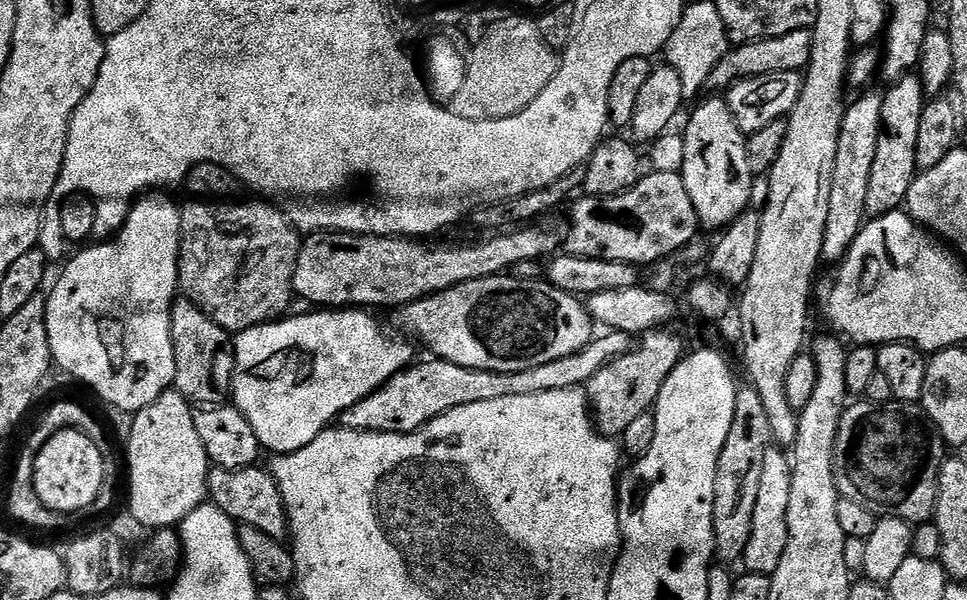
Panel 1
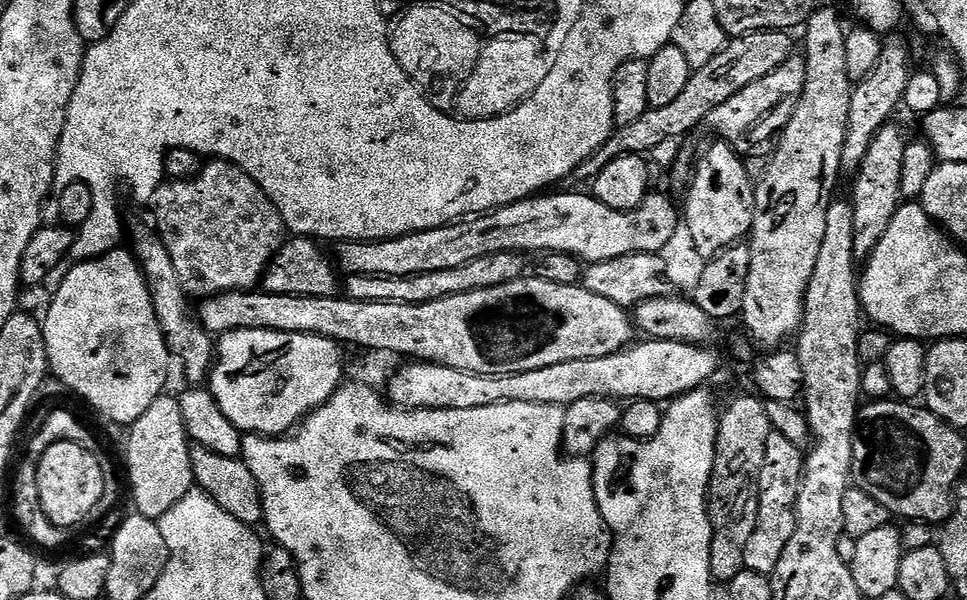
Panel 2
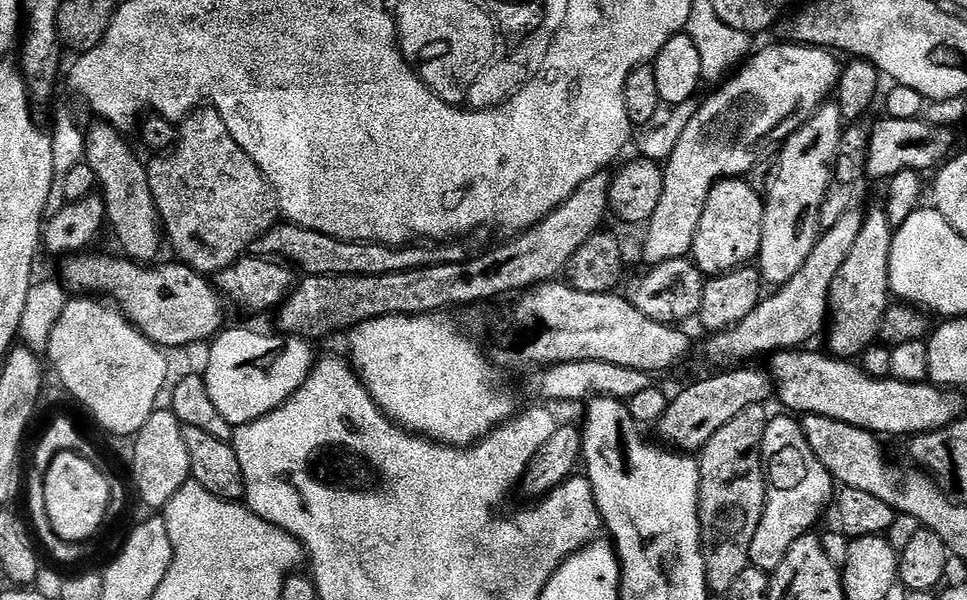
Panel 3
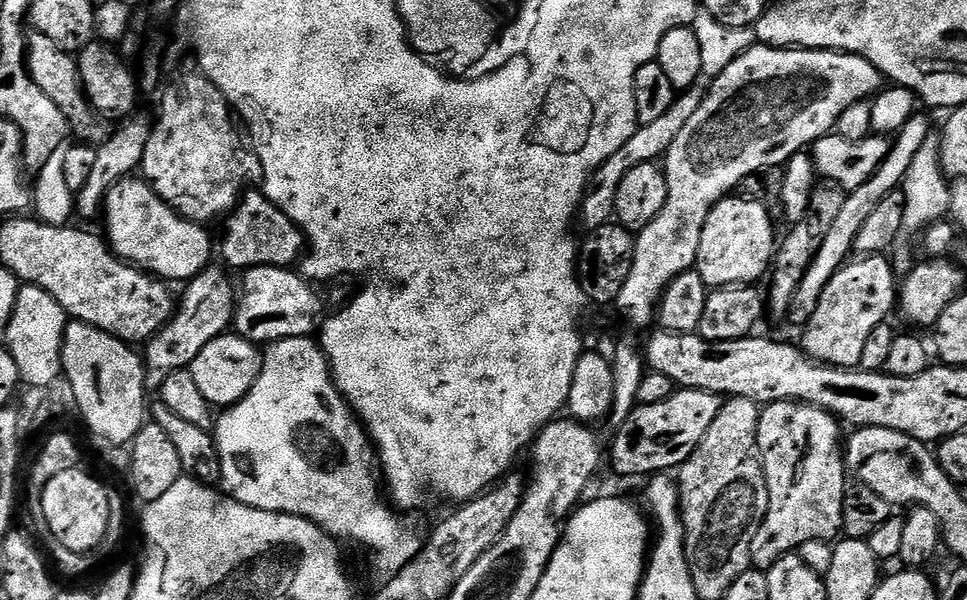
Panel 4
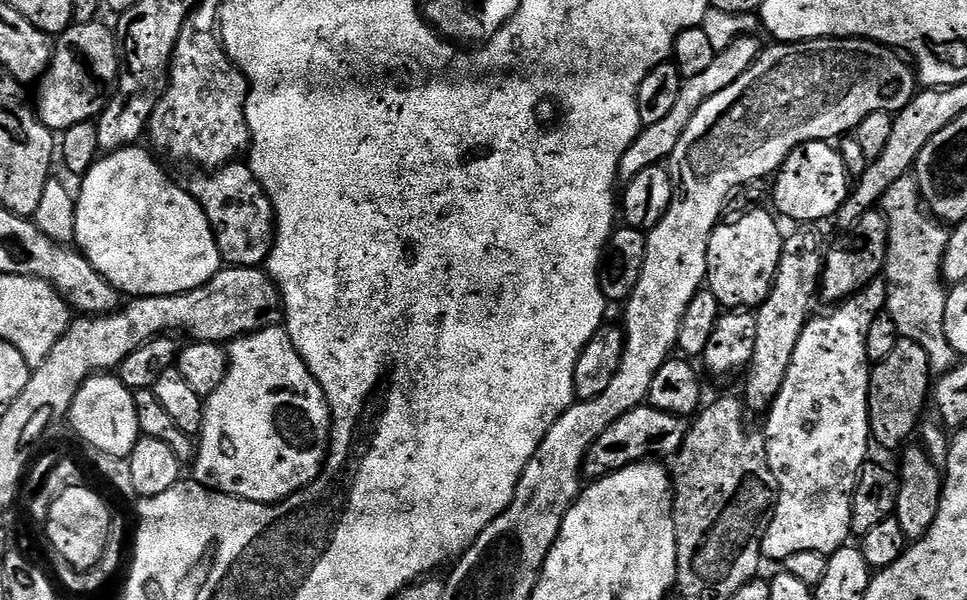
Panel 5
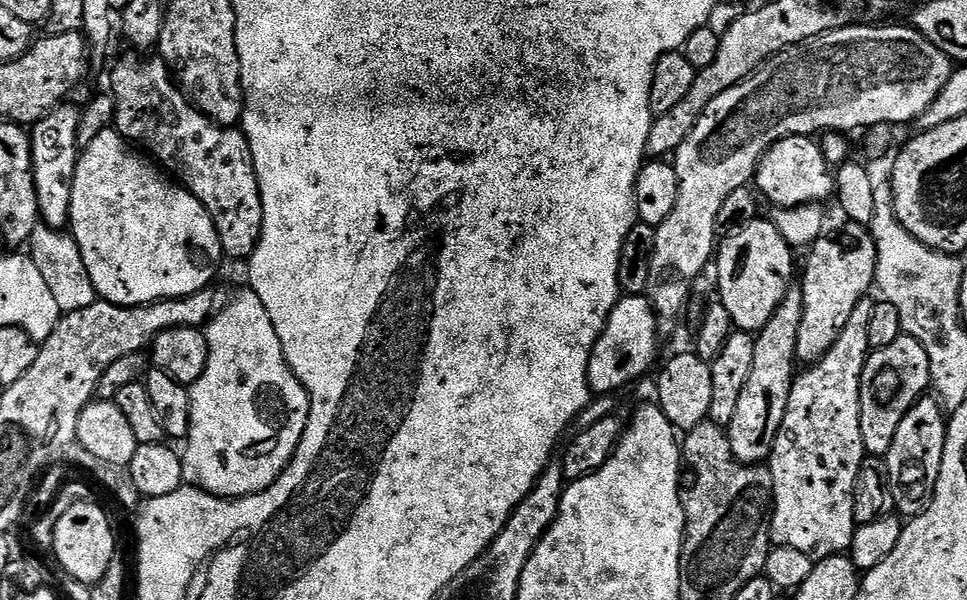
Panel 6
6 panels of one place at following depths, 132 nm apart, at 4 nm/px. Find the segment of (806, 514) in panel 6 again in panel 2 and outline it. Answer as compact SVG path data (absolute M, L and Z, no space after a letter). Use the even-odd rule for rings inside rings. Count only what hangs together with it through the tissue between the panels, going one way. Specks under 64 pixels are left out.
M889 122L877 131L862 159L859 172L851 181L850 199L854 206L854 254L857 261L867 261L873 250L882 242L886 230L890 230L890 222L900 209L902 197L902 158L906 155L909 141L904 137L902 129L896 122ZM772 432L766 438L766 458L760 471L760 501L758 502L758 522L754 526L754 534L750 534L750 542L746 542L745 568L754 570L754 574L771 577L778 566L778 558L782 558L782 550L786 550L786 542L794 534L796 525L796 503L800 493L800 480L804 476L805 453L794 442L786 442L782 434Z

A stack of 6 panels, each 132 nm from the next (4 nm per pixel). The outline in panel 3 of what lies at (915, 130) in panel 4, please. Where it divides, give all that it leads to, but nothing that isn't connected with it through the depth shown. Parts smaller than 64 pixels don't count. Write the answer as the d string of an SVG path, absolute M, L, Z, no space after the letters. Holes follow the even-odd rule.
M851 210L842 215L838 224L821 231L814 250L810 250L810 258L802 262L802 270L790 278L790 282L779 285L773 296L765 295L760 305L738 326L728 328L724 332L709 335L708 356L716 366L724 366L729 362L752 362L755 356L771 357L778 352L790 352L803 349L816 335L823 333L826 321L830 316L828 291L832 289L838 270L842 270L842 262L854 250L854 242L858 242L858 233L862 231L865 213Z

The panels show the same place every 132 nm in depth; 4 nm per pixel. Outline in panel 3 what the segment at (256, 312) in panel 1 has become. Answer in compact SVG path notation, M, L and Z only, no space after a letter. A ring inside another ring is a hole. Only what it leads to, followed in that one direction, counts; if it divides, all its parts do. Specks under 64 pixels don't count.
M201 106L192 115L185 116L178 128L175 148L172 149L170 154L157 155L153 160L156 161L151 161L148 164L148 177L150 178L150 190L154 194L156 209L162 221L162 231L170 248L172 244L173 250L176 251L175 259L179 263L193 268L196 272L215 274L222 271L226 266L230 266L235 260L239 260L241 256L245 255L251 249L252 243L255 240L262 239L271 228L276 227L278 221L281 219L280 203L270 186L270 182L264 177L262 170L258 170L258 166L250 158L250 154L246 154L246 150L242 150L238 146L238 142L234 142L230 130L226 130L226 122L222 122L222 118L216 108Z

